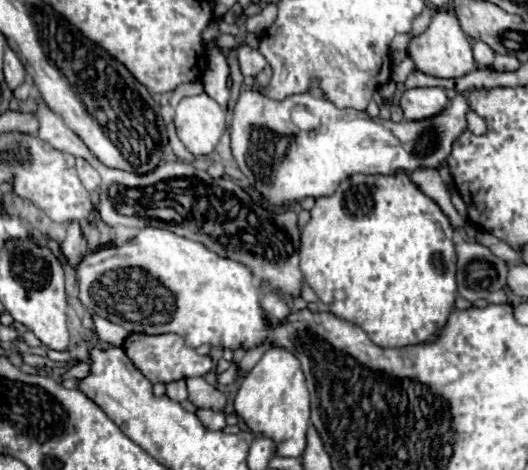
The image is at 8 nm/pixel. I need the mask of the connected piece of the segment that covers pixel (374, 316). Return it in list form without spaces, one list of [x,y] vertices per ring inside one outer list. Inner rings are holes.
[[[396,171],[398,175],[352,175],[348,181],[340,183],[338,191],[332,197],[320,197],[316,199],[314,209],[310,211],[310,221],[302,229],[300,235],[300,269],[304,273],[306,283],[312,287],[312,291],[318,295],[318,299],[334,313],[340,315],[340,319],[348,319],[350,323],[356,323],[366,331],[366,335],[372,339],[378,347],[402,347],[408,343],[424,343],[436,337],[436,331],[444,327],[456,299],[456,251],[454,251],[454,229],[448,221],[448,217],[442,213],[436,201],[426,197],[408,175],[400,177],[404,171]]]

